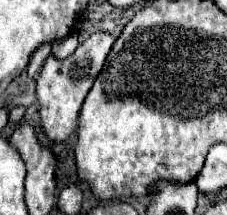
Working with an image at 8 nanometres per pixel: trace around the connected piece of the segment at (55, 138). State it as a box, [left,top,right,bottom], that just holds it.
[36,33,114,143]

